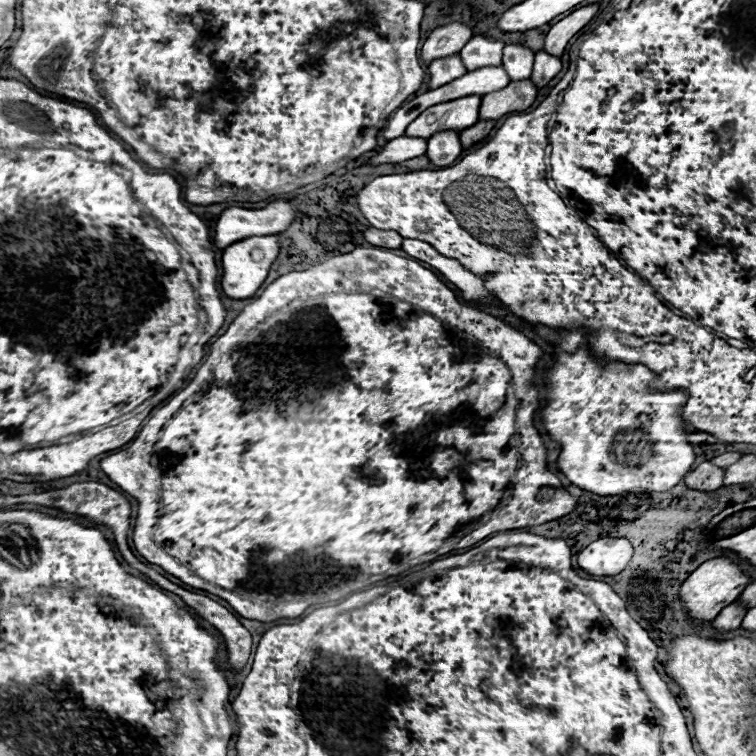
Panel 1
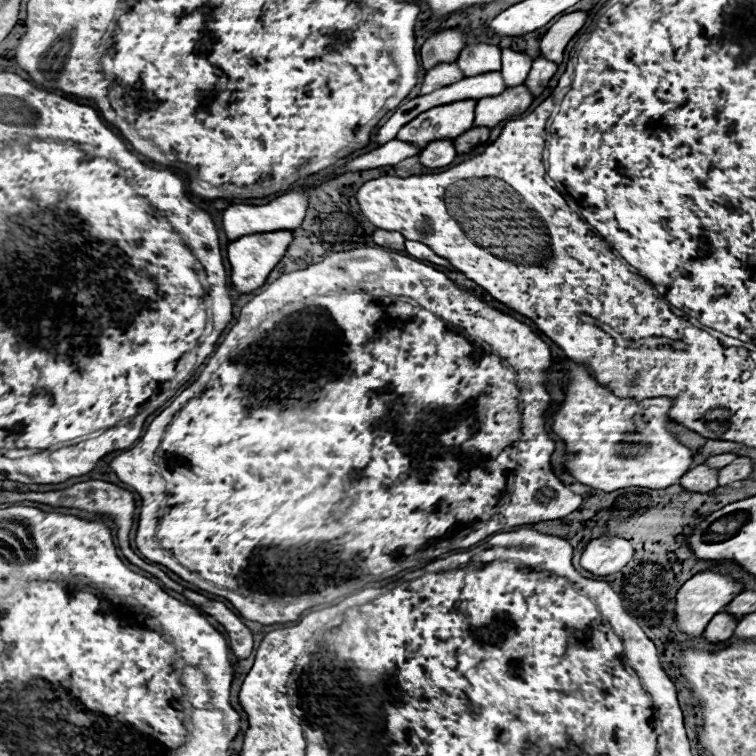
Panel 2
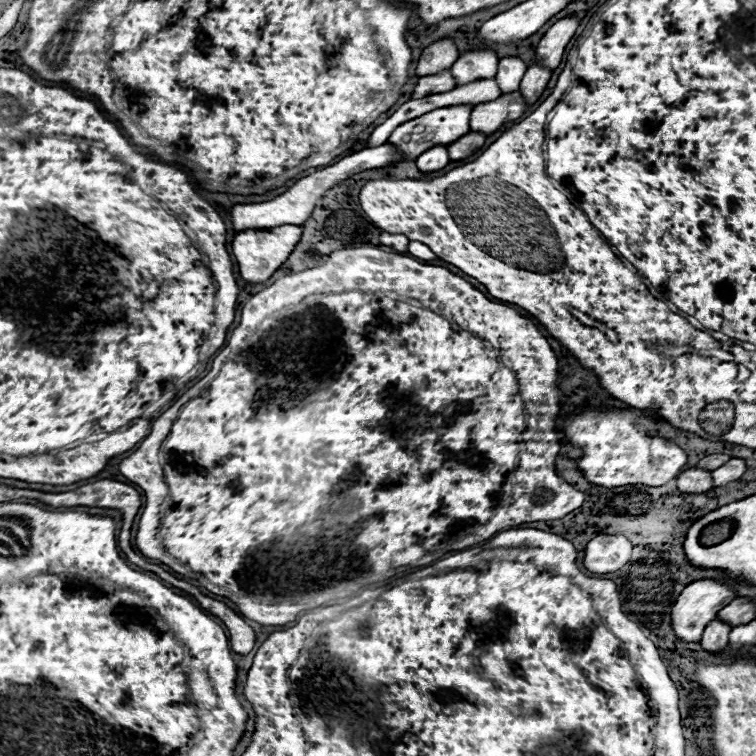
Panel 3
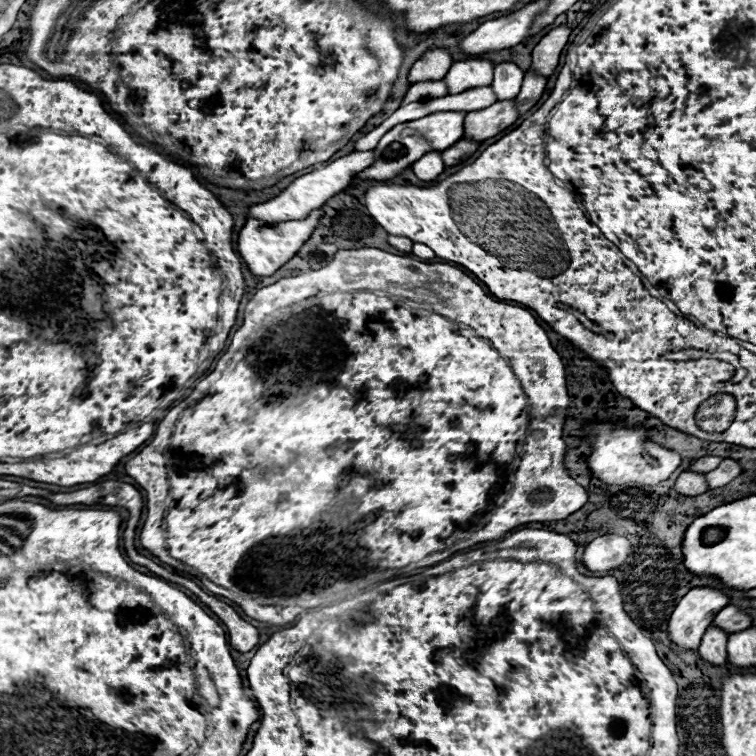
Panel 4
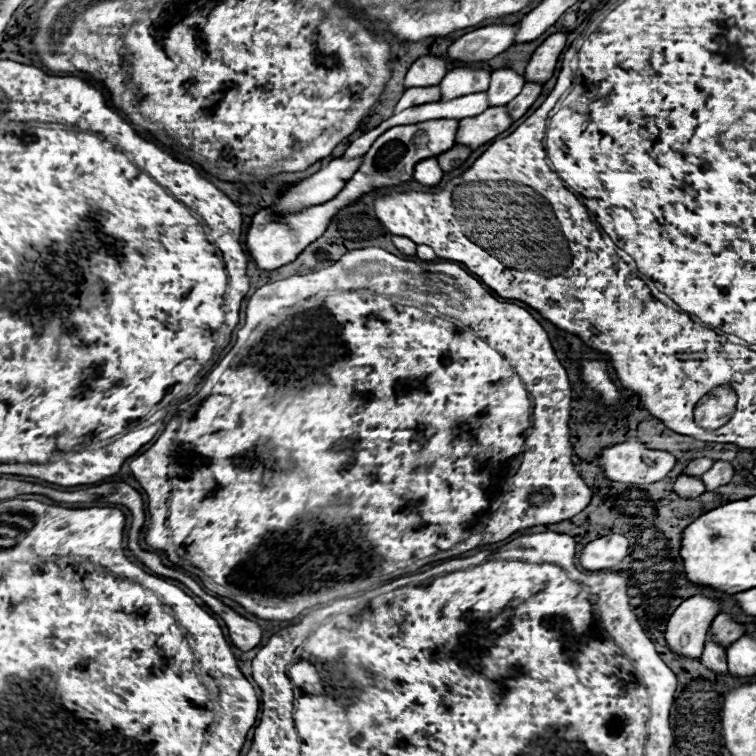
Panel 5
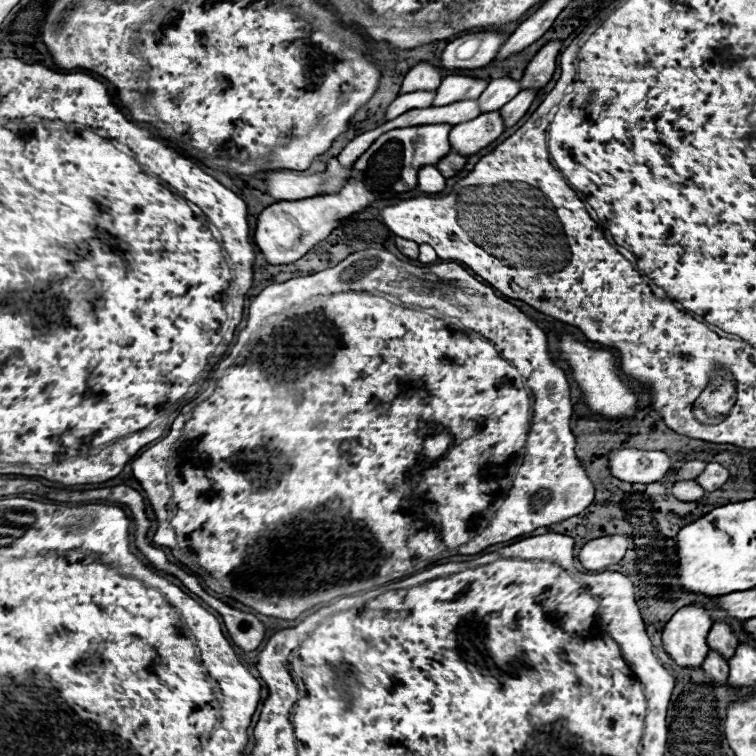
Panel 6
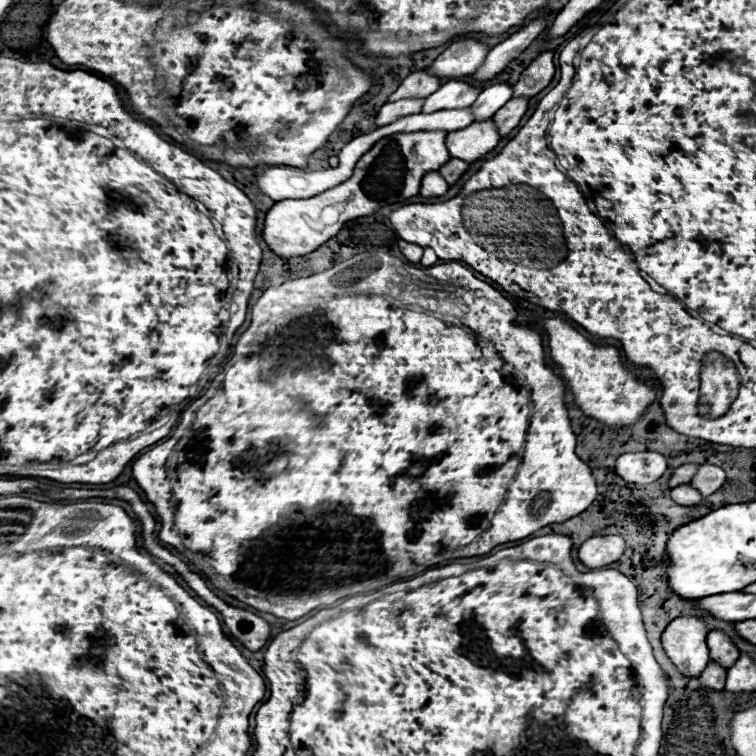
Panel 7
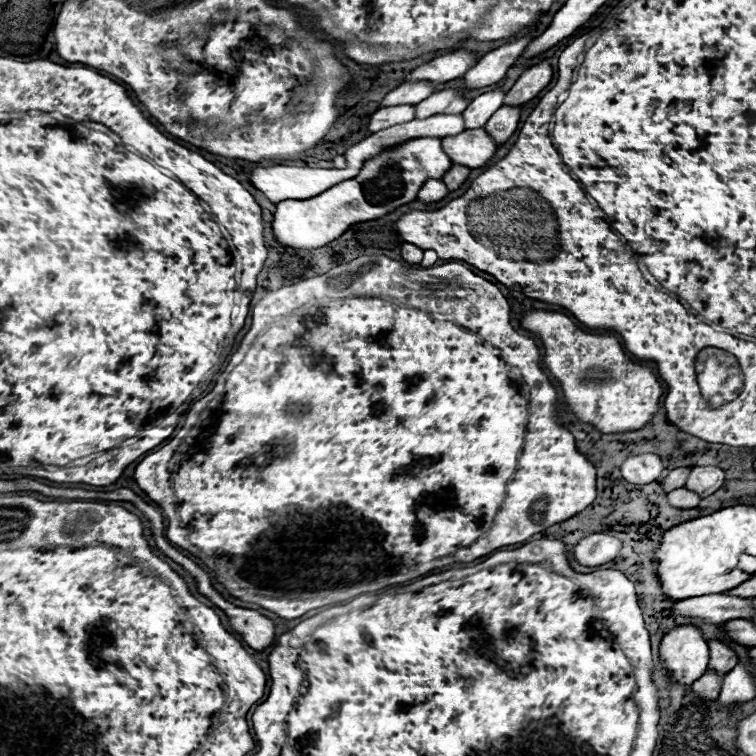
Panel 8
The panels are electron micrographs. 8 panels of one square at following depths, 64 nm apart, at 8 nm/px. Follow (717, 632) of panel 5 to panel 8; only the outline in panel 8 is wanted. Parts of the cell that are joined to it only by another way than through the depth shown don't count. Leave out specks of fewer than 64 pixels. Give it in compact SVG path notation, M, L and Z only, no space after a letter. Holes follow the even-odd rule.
M710 640L710 662L708 662L708 670L716 670L718 674L726 674L728 670L732 670L738 662L738 656L734 654L734 650L730 650L726 644L722 644L720 640Z

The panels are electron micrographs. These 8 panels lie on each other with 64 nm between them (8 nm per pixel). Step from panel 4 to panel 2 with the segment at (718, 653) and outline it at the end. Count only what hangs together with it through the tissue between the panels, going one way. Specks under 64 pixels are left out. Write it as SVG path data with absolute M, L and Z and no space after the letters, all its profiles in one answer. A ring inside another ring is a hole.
M726 612L716 614L716 618L712 618L712 622L710 622L710 624L706 626L706 630L704 630L706 642L708 642L708 644L726 642L726 640L732 636L736 624L738 624L736 618L732 618L730 614L726 614Z

